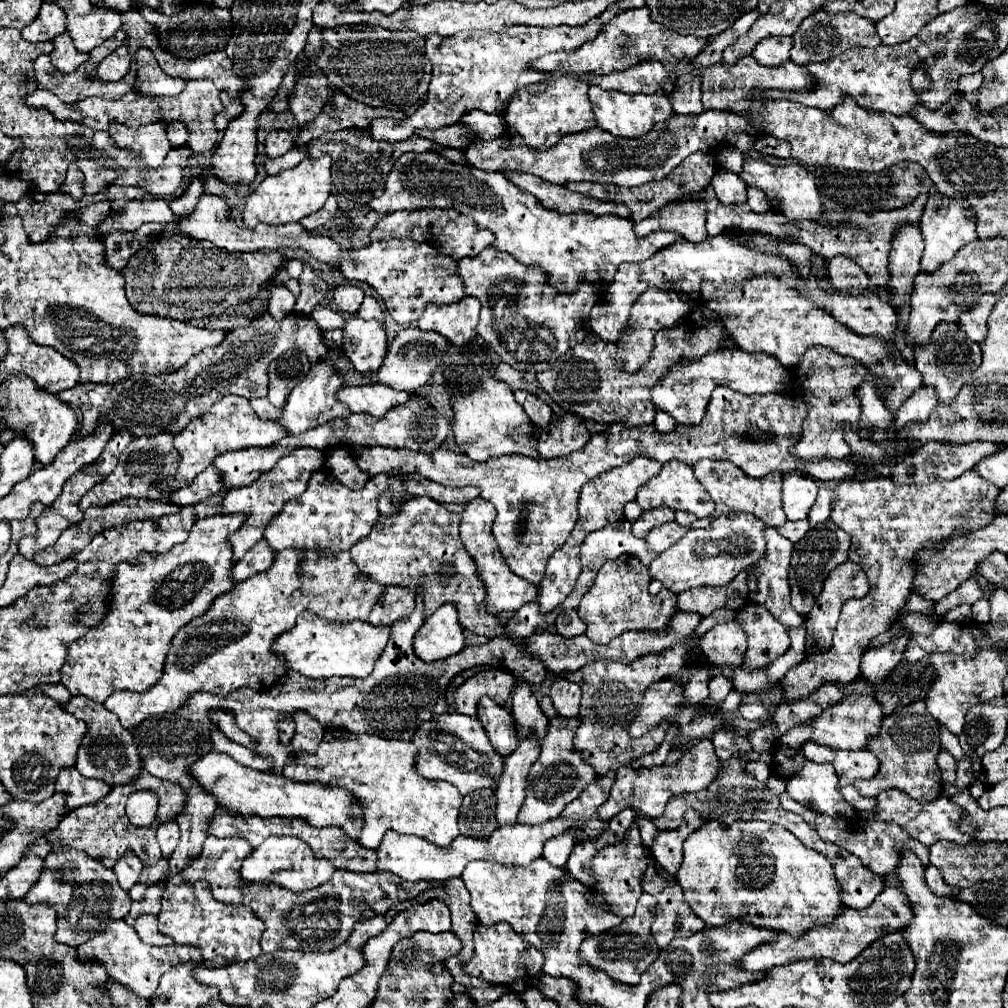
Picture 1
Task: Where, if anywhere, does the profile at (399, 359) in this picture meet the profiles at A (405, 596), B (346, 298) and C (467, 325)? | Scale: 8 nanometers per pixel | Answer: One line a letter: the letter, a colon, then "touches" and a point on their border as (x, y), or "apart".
A: apart
B: apart
C: touches (434, 332)

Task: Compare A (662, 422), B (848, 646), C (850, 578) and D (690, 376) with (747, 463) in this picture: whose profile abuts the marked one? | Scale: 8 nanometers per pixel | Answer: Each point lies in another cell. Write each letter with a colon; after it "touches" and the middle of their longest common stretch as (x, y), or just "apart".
A: touches (663, 433)
B: touches (848, 478)
C: apart
D: touches (732, 390)

